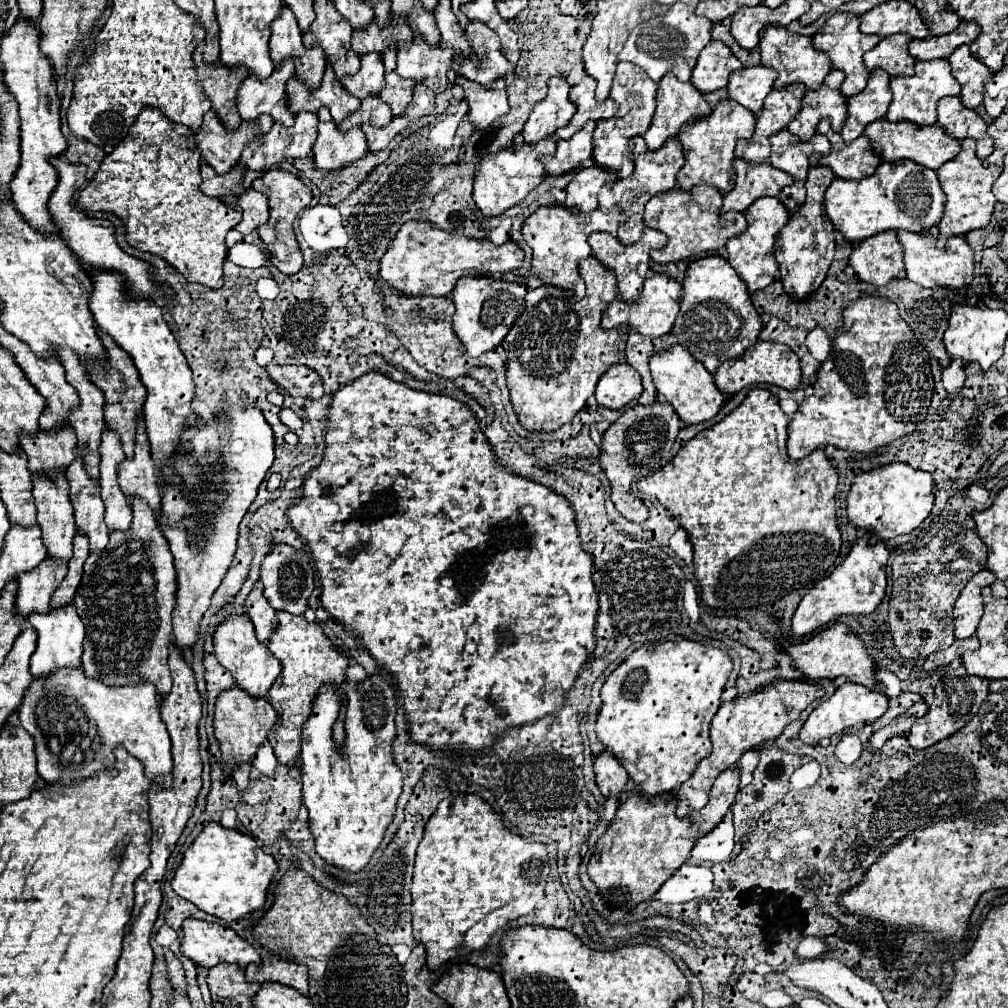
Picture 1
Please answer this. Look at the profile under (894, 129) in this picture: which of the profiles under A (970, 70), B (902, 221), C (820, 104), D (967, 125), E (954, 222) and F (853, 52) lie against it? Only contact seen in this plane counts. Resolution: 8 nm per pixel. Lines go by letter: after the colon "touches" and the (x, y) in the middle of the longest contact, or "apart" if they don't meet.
A: apart
B: touches (910, 160)
C: apart
D: touches (947, 132)
E: touches (951, 158)
F: apart

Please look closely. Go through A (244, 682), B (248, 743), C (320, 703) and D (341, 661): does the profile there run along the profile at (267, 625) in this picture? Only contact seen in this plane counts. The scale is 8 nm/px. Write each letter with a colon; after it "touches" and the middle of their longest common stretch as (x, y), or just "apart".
A: touches (254, 630)
B: apart
C: apart
D: touches (275, 628)

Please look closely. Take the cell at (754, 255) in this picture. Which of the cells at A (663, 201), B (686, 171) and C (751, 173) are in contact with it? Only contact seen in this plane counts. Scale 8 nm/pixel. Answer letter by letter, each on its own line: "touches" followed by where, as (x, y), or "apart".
A: touches (739, 232)
B: apart
C: touches (759, 198)

